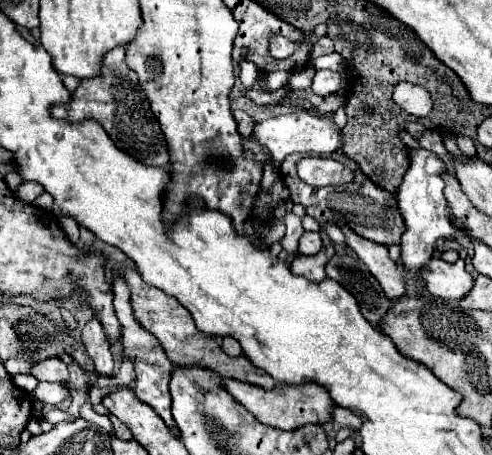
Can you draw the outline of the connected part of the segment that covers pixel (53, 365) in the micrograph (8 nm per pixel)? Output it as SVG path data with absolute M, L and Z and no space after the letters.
M50 358L46 362L38 362L38 366L32 370L32 376L40 382L68 382L70 372L60 358Z

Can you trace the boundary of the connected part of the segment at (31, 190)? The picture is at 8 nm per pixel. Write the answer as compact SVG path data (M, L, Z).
M24 182L24 184L16 190L16 196L18 196L18 200L22 200L22 202L34 202L42 192L44 192L44 188L42 188L38 182Z

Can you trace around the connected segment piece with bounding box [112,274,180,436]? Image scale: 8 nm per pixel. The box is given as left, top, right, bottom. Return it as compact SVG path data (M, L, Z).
M116 274L114 280L112 280L112 292L114 292L114 308L116 308L116 316L122 324L122 356L128 358L132 364L134 364L134 374L136 374L136 380L134 380L134 394L154 406L154 410L160 414L160 418L166 422L166 426L170 428L172 436L180 436L178 428L176 428L176 422L172 418L172 412L170 412L170 392L168 392L168 382L170 382L170 374L174 370L174 364L166 358L166 352L162 350L162 346L158 346L158 340L154 340L154 336L150 336L148 330L144 330L138 322L136 322L136 316L132 312L132 304L130 304L130 286L126 284L126 280Z

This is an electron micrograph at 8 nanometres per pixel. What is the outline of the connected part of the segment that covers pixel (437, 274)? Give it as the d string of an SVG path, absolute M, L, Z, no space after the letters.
M432 260L422 270L426 288L432 296L444 300L462 300L474 286L474 278L464 270L464 260Z

